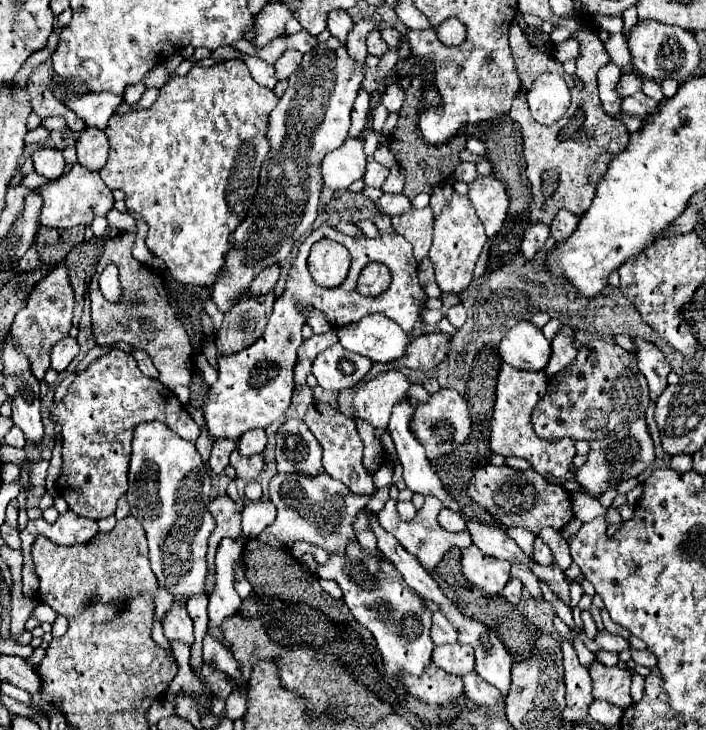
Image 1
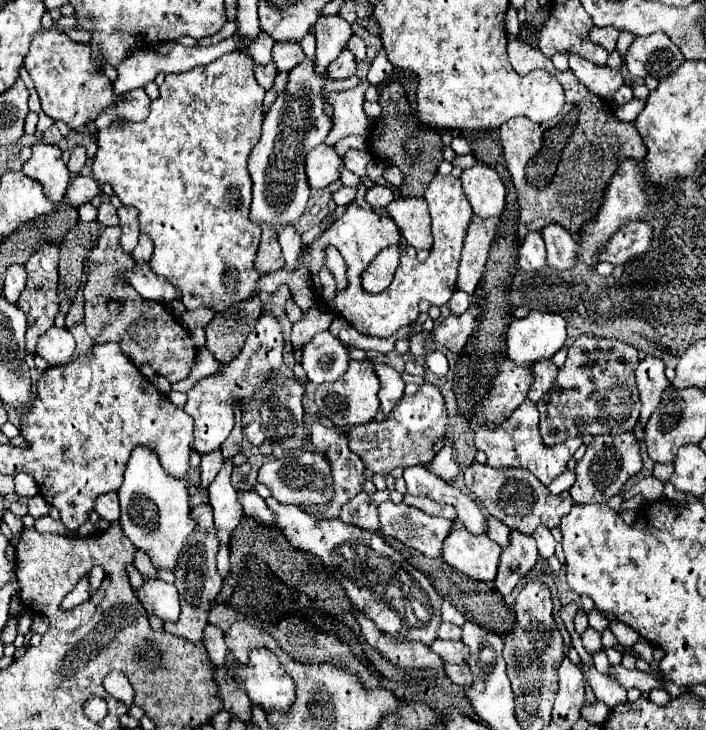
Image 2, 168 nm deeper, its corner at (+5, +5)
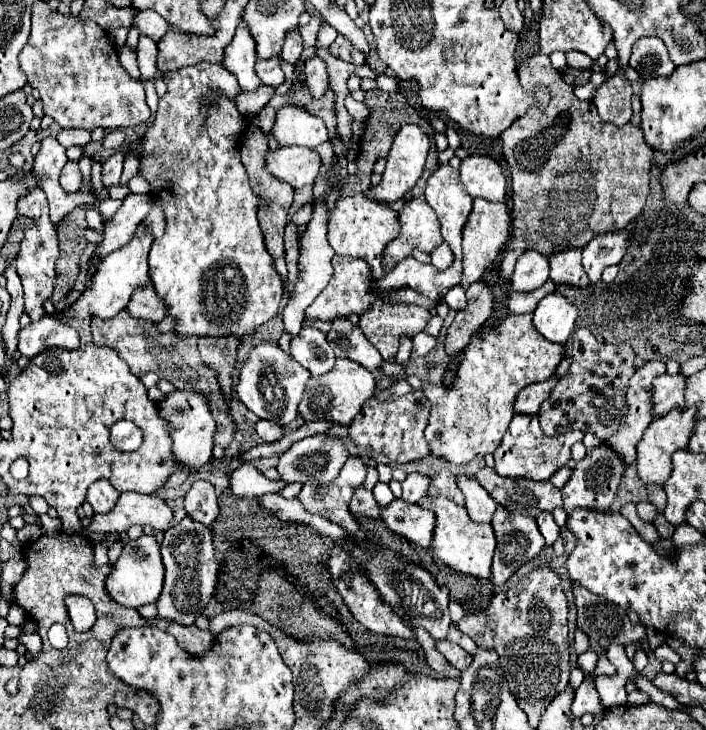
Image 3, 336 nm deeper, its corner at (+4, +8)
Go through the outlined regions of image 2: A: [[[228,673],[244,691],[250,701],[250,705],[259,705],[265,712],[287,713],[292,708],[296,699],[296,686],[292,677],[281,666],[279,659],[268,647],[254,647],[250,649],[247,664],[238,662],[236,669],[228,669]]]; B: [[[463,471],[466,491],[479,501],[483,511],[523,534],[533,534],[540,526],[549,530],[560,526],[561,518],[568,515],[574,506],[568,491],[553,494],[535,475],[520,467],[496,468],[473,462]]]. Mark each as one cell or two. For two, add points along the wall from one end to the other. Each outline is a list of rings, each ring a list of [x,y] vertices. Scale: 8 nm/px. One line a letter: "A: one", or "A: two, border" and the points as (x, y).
A: one
B: one

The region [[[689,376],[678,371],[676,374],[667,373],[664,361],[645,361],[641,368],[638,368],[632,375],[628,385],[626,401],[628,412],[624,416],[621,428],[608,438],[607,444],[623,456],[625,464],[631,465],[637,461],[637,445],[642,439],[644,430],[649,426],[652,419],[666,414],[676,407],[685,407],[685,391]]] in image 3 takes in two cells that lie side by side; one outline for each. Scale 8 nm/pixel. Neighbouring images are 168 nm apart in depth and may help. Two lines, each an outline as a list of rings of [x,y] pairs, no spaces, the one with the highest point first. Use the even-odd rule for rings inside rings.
[[[645,361],[632,375],[628,385],[626,401],[628,412],[624,416],[621,428],[608,438],[607,444],[623,456],[625,464],[637,461],[637,445],[644,430],[652,422],[652,391],[655,378],[667,373],[664,361]]]
[[[681,371],[676,374],[665,373],[655,378],[652,391],[654,418],[666,414],[672,408],[685,407],[688,378]]]

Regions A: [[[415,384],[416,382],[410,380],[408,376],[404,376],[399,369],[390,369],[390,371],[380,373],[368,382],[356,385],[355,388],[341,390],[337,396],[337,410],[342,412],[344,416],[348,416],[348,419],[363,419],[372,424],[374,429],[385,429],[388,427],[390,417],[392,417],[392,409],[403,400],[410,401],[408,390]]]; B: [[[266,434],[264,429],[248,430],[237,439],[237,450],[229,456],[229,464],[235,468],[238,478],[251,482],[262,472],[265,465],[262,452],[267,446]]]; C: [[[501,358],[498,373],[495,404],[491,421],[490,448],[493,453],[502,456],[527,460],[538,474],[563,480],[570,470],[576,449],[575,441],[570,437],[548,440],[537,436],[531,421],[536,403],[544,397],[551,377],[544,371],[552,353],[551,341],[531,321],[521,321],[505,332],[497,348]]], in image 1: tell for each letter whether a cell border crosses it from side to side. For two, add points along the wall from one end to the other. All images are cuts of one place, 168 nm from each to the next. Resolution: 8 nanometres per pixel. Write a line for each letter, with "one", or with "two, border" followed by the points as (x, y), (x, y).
A: one
B: two, border (237, 450), (245, 457), (254, 454), (261, 455)
C: two, border (501, 361), (518, 369), (543, 370)

